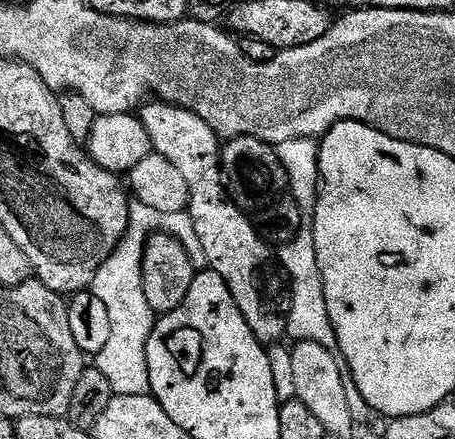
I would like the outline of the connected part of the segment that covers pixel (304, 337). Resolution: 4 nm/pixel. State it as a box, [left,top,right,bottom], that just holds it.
[278,228,337,351]

